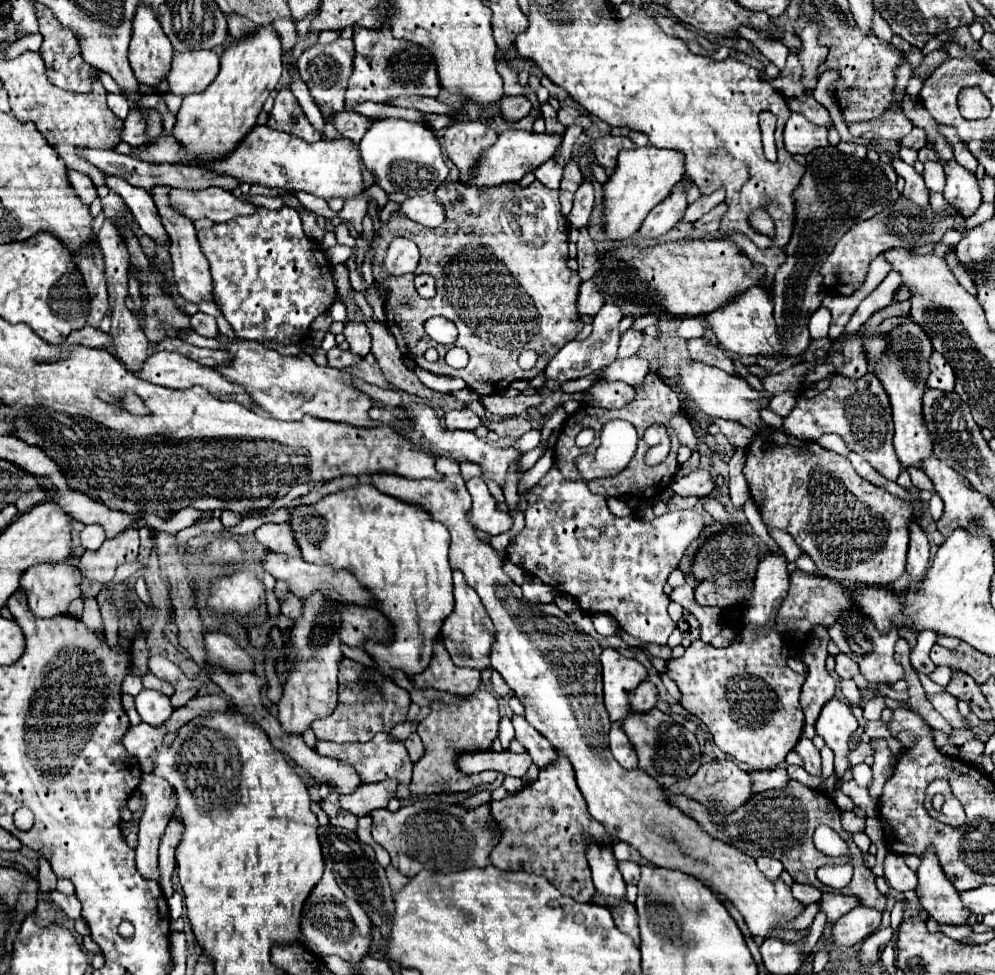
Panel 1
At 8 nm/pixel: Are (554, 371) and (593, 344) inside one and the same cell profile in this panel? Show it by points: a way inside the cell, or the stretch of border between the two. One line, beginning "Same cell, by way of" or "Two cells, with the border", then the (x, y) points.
Same cell, by way of (554, 370)

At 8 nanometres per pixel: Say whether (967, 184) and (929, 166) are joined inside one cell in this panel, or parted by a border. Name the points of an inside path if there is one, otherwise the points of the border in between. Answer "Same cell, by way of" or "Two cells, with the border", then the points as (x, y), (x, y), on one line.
Two cells, with the border (941, 192), (944, 190), (944, 185), (946, 184), (946, 174), (944, 173), (943, 162)

